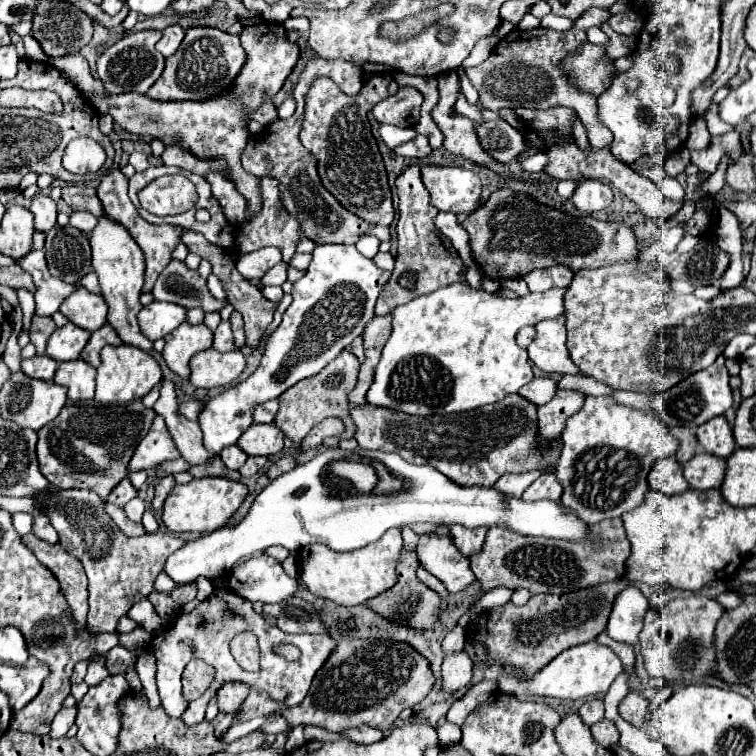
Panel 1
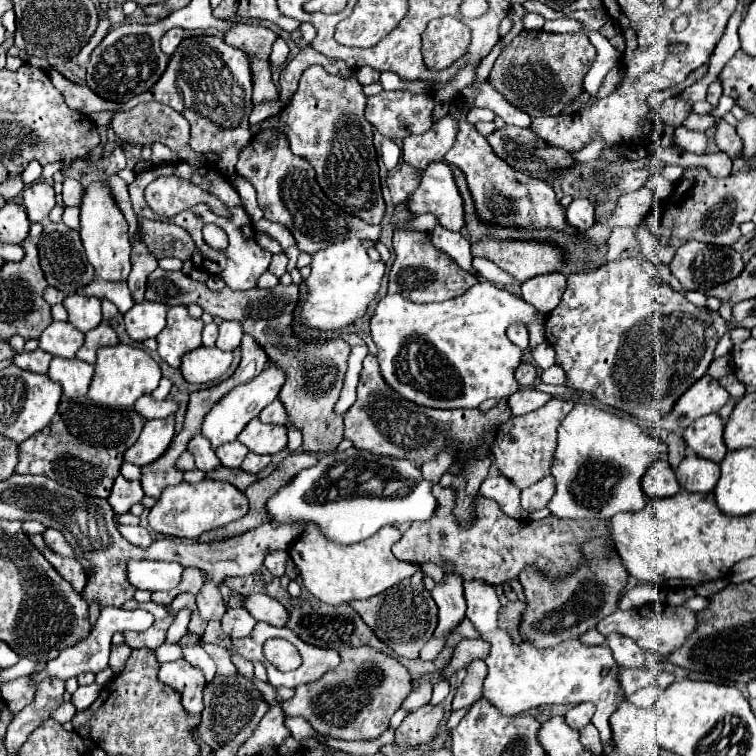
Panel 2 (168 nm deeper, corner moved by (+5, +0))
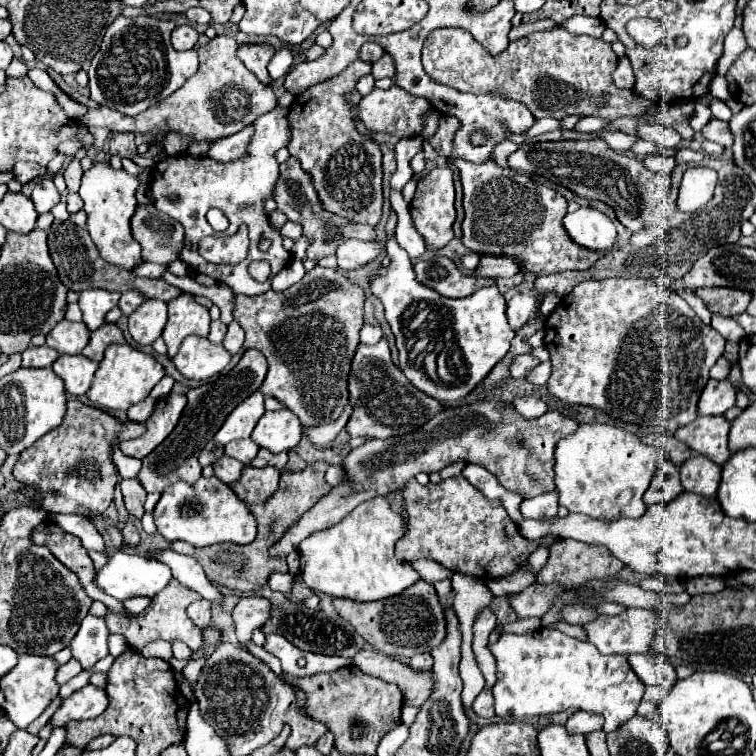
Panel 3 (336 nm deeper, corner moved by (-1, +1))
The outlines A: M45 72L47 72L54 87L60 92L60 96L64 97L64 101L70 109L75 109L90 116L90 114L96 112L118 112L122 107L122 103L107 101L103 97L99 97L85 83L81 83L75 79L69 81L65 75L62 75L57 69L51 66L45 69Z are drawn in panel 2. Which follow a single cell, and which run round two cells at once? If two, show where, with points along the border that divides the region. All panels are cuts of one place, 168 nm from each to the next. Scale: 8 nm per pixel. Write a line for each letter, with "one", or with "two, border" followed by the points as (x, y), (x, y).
A: one

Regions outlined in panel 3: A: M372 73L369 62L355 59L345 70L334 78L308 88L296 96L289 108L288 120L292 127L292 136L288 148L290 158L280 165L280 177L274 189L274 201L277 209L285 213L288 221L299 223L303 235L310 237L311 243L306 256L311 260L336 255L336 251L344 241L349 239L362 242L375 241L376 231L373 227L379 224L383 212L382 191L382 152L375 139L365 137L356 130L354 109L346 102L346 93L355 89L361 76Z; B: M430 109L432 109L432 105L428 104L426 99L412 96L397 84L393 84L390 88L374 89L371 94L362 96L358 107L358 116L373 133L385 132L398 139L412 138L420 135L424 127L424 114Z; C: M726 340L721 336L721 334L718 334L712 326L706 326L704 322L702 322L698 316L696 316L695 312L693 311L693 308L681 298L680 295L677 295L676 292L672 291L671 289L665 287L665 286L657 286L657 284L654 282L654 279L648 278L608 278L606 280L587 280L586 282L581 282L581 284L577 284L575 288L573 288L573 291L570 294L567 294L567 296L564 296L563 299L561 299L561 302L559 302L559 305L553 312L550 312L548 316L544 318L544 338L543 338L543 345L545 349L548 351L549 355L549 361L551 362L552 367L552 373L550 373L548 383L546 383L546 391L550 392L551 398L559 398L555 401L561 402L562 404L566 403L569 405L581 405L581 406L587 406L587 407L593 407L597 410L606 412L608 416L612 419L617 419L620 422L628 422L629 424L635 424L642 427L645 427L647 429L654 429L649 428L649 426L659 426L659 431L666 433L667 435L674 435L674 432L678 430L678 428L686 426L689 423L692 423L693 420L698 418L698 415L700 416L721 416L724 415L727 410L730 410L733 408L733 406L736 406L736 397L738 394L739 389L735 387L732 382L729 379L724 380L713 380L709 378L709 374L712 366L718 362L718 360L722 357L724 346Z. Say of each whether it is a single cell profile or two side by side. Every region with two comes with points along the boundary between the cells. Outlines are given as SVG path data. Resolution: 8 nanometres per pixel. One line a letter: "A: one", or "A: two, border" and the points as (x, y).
A: two, border (291, 157), (294, 157), (311, 177), (312, 185), (320, 204), (327, 211), (372, 227)
B: one
C: two, border (710, 379), (702, 389), (697, 401), (698, 414)

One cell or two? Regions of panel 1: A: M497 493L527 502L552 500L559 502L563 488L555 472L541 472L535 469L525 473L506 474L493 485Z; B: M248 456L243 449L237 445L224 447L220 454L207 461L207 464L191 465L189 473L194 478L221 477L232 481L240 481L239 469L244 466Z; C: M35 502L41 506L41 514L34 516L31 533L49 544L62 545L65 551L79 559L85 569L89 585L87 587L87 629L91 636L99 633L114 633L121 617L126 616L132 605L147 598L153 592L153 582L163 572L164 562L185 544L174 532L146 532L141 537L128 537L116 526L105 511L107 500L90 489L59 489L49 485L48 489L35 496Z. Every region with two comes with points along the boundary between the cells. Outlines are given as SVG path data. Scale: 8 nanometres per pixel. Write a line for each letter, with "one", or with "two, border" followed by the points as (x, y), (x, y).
A: two, border (542, 474), (523, 491), (521, 497)
B: two, border (219, 454), (220, 459), (229, 468), (238, 470)
C: two, border (40, 514), (43, 514), (48, 519), (48, 523), (57, 533), (59, 541)

